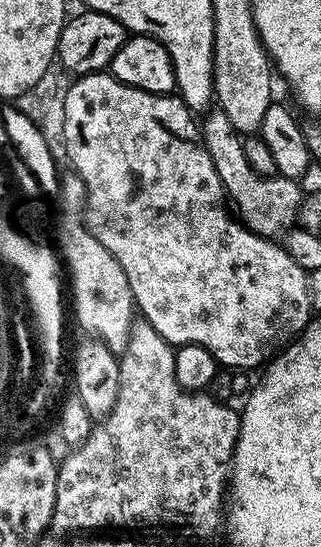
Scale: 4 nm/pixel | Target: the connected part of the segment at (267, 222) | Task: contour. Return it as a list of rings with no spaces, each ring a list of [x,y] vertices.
[[[213,110],[213,115],[205,114],[200,127],[200,137],[204,140],[206,153],[210,153],[210,161],[214,161],[214,169],[218,169],[218,177],[224,186],[231,206],[242,216],[252,230],[269,237],[279,236],[297,226],[296,218],[302,215],[302,204],[305,202],[305,192],[300,190],[297,180],[288,179],[285,175],[262,177],[254,173],[250,161],[246,161],[246,153],[242,146],[242,135],[230,123],[230,117],[220,110]]]

